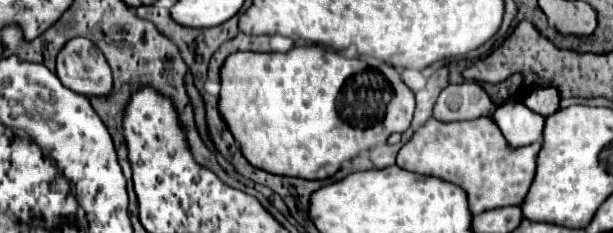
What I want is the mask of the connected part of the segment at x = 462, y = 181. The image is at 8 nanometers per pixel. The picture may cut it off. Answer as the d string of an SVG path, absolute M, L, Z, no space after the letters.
M479 117L473 121L443 123L429 119L415 131L409 143L405 143L397 155L397 165L423 175L433 175L463 187L469 195L471 213L483 213L497 207L519 205L525 201L537 169L537 153L543 141L507 151L503 135L491 117Z

